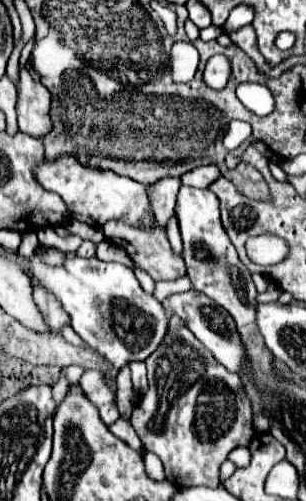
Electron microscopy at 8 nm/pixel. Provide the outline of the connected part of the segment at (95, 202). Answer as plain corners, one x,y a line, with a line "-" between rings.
59,156
55,162
43,160
35,176
39,184
45,190
57,192
63,202
69,206
71,216
79,222
87,222
91,226
103,226
107,220
125,220
129,226
145,228
151,230
155,216
151,210
151,198
149,198
149,186
139,184
135,180
129,180
125,176
117,176
115,172
109,170
99,170
99,168
89,168
79,164
73,156

